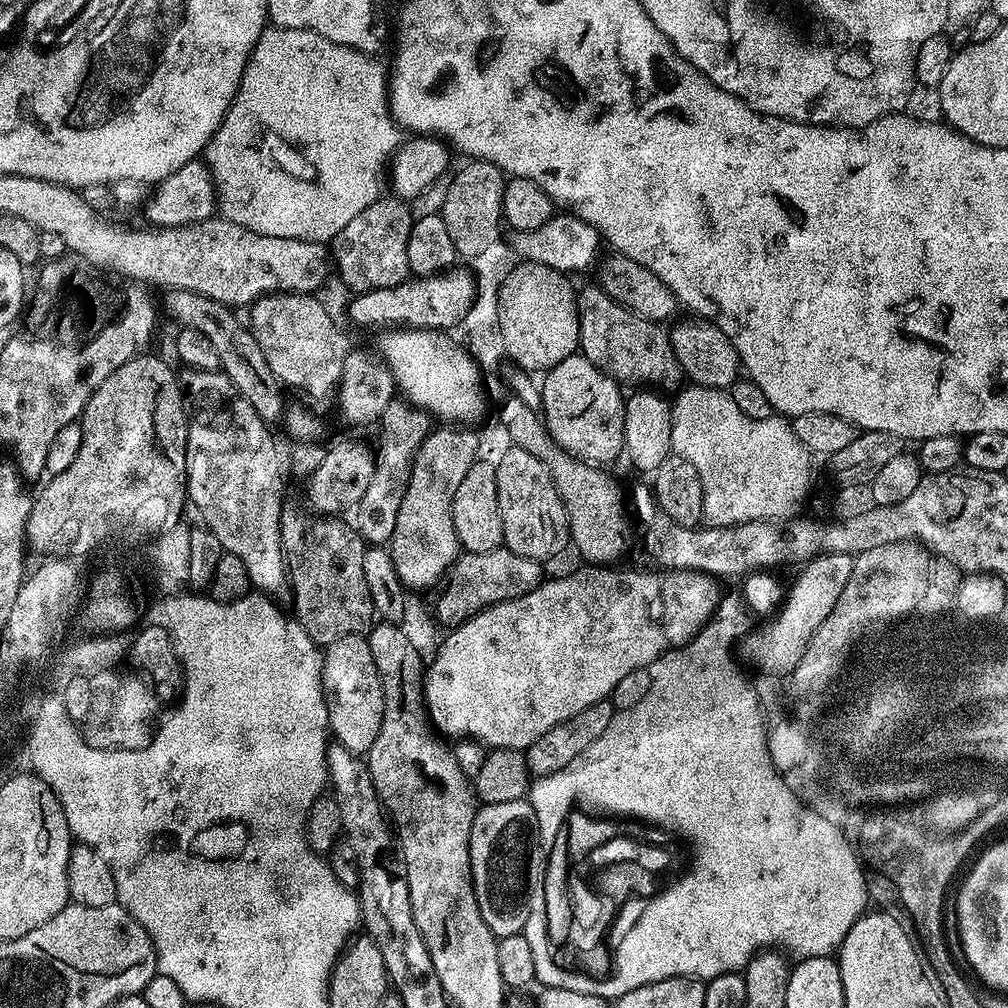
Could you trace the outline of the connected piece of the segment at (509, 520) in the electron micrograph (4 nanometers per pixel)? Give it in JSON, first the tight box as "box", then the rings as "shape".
{"box":[495,447,570,561],"shape":[[[505,447],[500,460],[495,461],[496,477],[498,478],[498,510],[502,514],[503,547],[509,548],[514,554],[522,554],[522,558],[543,561],[550,554],[558,554],[570,542],[568,515],[564,509],[562,498],[554,486],[554,478],[550,478],[550,470],[534,454],[526,454],[526,450]]]}

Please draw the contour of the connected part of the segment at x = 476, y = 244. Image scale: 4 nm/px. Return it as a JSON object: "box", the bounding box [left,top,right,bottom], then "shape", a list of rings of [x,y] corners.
{"box":[439,159,505,258],"shape":[[[469,159],[467,163],[460,173],[457,171],[453,175],[450,194],[446,194],[446,206],[442,206],[439,215],[446,222],[454,250],[460,258],[471,258],[500,242],[500,228],[504,219],[505,173],[485,160]]]}

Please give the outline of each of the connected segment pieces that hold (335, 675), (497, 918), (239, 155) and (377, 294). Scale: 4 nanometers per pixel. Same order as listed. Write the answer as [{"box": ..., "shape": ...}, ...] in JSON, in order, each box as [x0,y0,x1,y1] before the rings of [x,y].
[{"box":[322,635,384,754],"shape":[[[367,635],[338,638],[338,642],[323,649],[323,654],[322,686],[331,735],[348,752],[366,754],[374,746],[374,738],[378,738],[384,713],[382,682],[378,678],[378,666],[374,666],[374,654],[370,654]]]},{"box":[470,799,542,938],"shape":[[[527,799],[515,800],[514,802],[494,802],[493,804],[480,804],[476,809],[476,817],[474,818],[474,826],[470,830],[470,866],[472,867],[472,885],[474,886],[474,894],[478,898],[478,910],[482,910],[482,922],[486,922],[486,926],[490,926],[490,930],[497,938],[501,936],[509,936],[510,934],[521,934],[525,931],[524,927],[528,924],[528,919],[532,916],[532,899],[537,899],[538,893],[542,888],[542,872],[538,867],[536,869],[536,859],[540,856],[540,844],[536,841],[538,835],[538,818],[536,811],[532,809],[531,803]]]},{"box":[206,27,402,245],"shape":[[[265,27],[246,62],[246,70],[242,70],[242,82],[234,94],[234,102],[226,110],[226,118],[222,118],[206,149],[206,162],[216,181],[219,199],[223,203],[225,200],[232,208],[256,208],[258,219],[272,220],[273,233],[291,234],[296,240],[322,245],[327,245],[342,230],[346,230],[346,226],[350,226],[350,222],[354,222],[354,218],[362,210],[366,210],[366,206],[379,200],[386,188],[386,169],[395,156],[396,149],[402,144],[402,128],[390,111],[389,73],[386,68],[384,72],[383,66],[372,59],[376,58],[369,53],[330,42],[330,38],[322,38],[322,34],[314,34],[310,30]]]},{"box":[348,270,476,330],"shape":[[[449,270],[438,276],[417,276],[398,286],[353,295],[348,304],[348,316],[360,328],[450,330],[448,328],[455,324],[457,327],[463,321],[476,295],[473,273],[456,271]]]}]

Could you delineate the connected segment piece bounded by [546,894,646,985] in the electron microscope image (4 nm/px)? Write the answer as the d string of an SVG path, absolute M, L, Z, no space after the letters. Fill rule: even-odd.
M624 896L618 904L606 902L602 910L596 912L596 924L588 932L576 932L576 942L570 942L570 946L558 946L558 942L552 938L546 938L546 950L552 956L552 962L562 973L572 976L580 976L584 980L590 980L595 984L602 984L611 980L616 975L616 960L618 959L619 944L627 939L632 932L634 922L644 917L646 906L644 896Z

